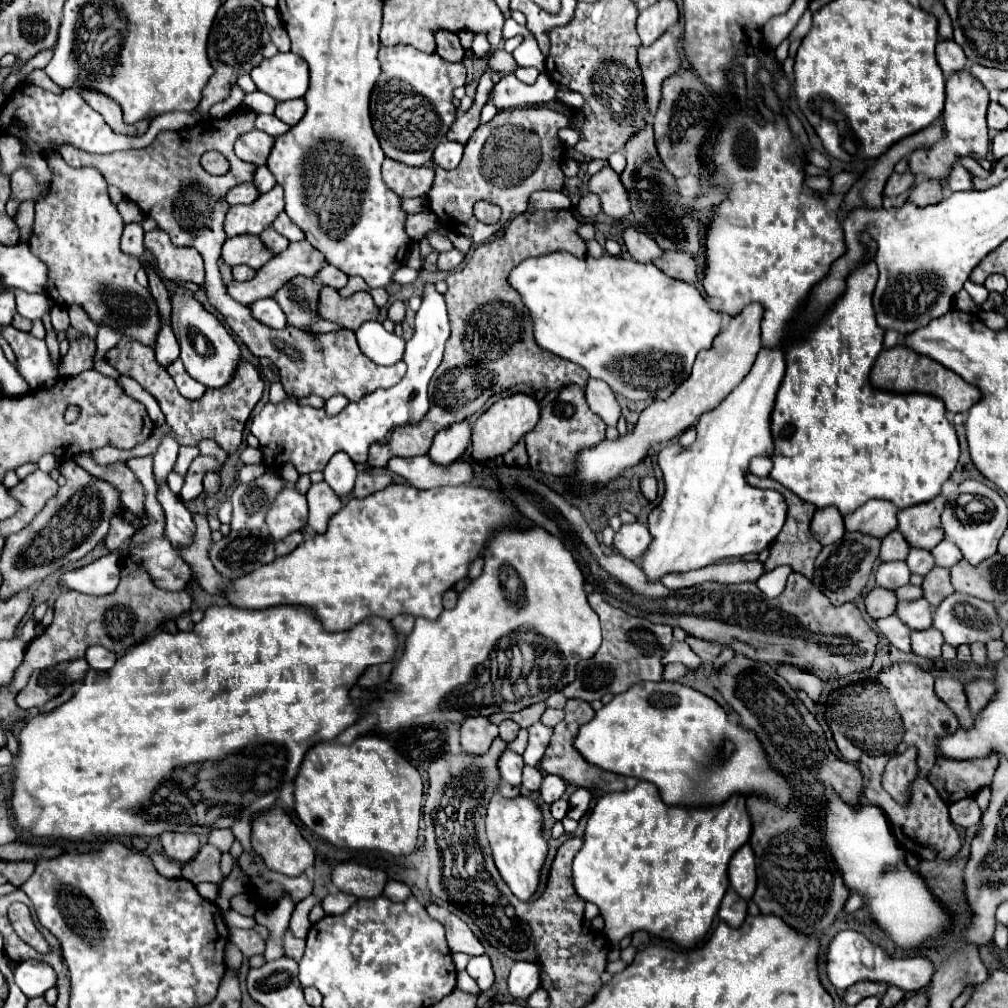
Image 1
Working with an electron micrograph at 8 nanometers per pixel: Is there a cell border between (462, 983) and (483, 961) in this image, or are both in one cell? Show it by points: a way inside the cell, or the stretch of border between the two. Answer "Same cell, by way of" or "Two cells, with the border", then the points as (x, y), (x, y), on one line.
Two cells, with the border (466, 969), (469, 973), (469, 976), (471, 976), (471, 978), (473, 978), (473, 980), (475, 980), (475, 982), (477, 983), (480, 993)

